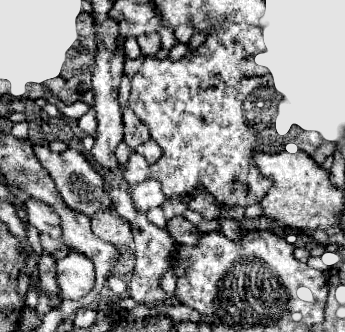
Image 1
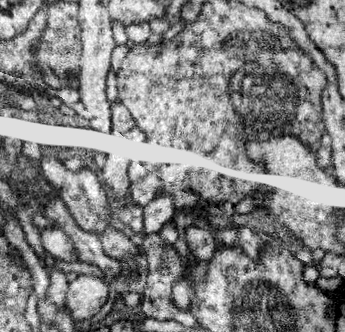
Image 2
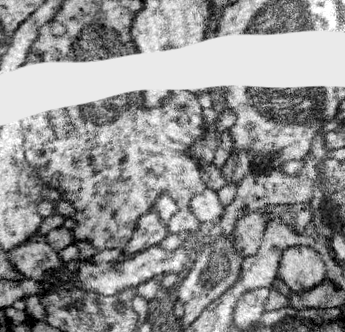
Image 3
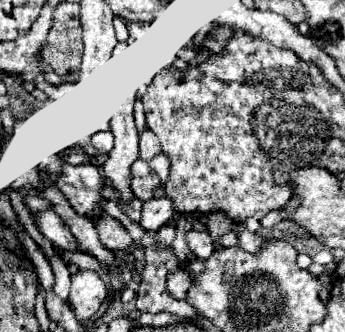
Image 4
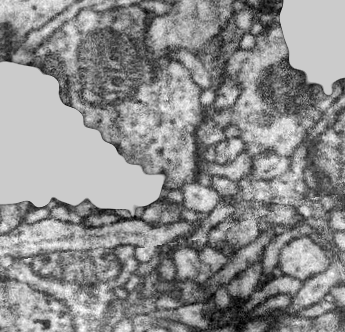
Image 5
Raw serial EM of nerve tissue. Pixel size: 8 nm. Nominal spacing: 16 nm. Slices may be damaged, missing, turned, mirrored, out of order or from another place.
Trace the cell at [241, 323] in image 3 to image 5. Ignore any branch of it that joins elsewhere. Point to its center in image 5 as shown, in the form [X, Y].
[242, 286]

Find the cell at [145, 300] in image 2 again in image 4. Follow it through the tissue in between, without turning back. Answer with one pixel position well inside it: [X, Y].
[152, 298]

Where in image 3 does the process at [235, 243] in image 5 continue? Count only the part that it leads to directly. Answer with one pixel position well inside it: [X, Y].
[249, 231]

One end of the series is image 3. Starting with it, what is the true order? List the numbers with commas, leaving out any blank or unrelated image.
3, 1, 2, 4, 5

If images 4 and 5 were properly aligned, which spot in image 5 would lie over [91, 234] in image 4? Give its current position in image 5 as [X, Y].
[246, 251]

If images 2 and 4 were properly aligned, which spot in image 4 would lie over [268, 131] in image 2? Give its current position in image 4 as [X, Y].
[295, 162]

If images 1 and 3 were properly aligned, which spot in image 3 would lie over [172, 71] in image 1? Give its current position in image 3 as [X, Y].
[82, 207]

